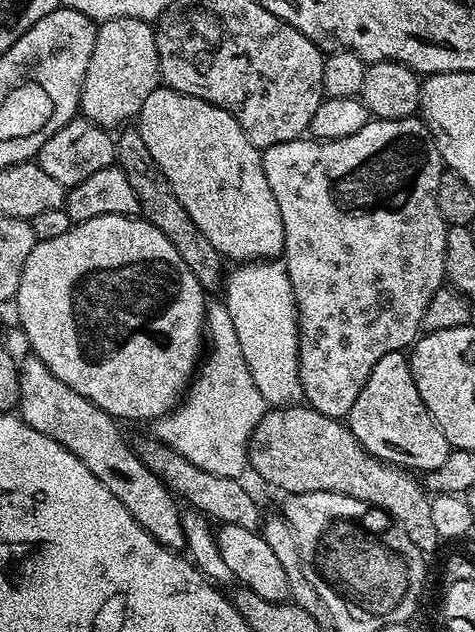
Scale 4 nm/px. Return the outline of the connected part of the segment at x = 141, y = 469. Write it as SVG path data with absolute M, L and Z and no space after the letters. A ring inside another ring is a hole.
M32 353L26 355L17 369L21 378L16 405L19 418L31 425L31 429L39 429L39 433L59 441L59 445L75 453L75 457L79 457L79 461L83 461L83 465L87 465L87 469L91 469L91 473L95 473L95 477L99 477L99 481L103 481L103 485L107 485L107 489L123 501L127 513L131 513L131 517L135 517L135 521L139 521L139 525L143 525L155 541L180 552L185 546L185 534L181 524L183 511L177 508L178 500L162 479L151 473L133 452L130 440L124 439L117 428L120 427L118 420L99 409L99 405L87 401L87 397L79 397L71 385L59 381L59 377L43 365L39 356Z

